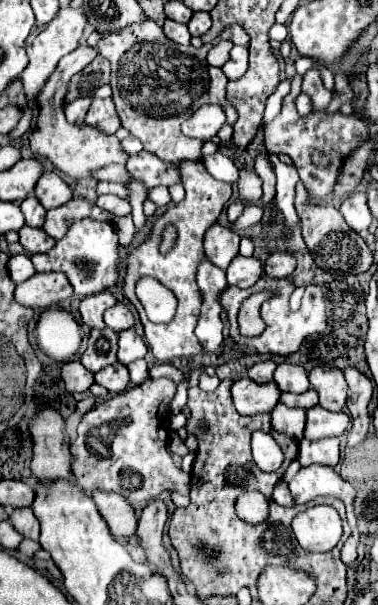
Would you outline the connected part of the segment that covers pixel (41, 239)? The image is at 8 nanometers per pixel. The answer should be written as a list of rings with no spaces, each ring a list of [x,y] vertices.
[[[24,225],[24,229],[20,231],[20,243],[30,253],[46,253],[56,245],[56,241],[48,237],[42,229],[36,229],[30,225]]]

